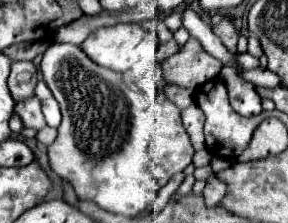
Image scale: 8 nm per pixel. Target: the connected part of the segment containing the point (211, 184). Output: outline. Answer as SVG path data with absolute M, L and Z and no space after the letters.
M214 175L206 179L206 187L202 191L204 201L206 201L206 207L214 207L224 197L224 193L226 193L226 185L220 183Z

